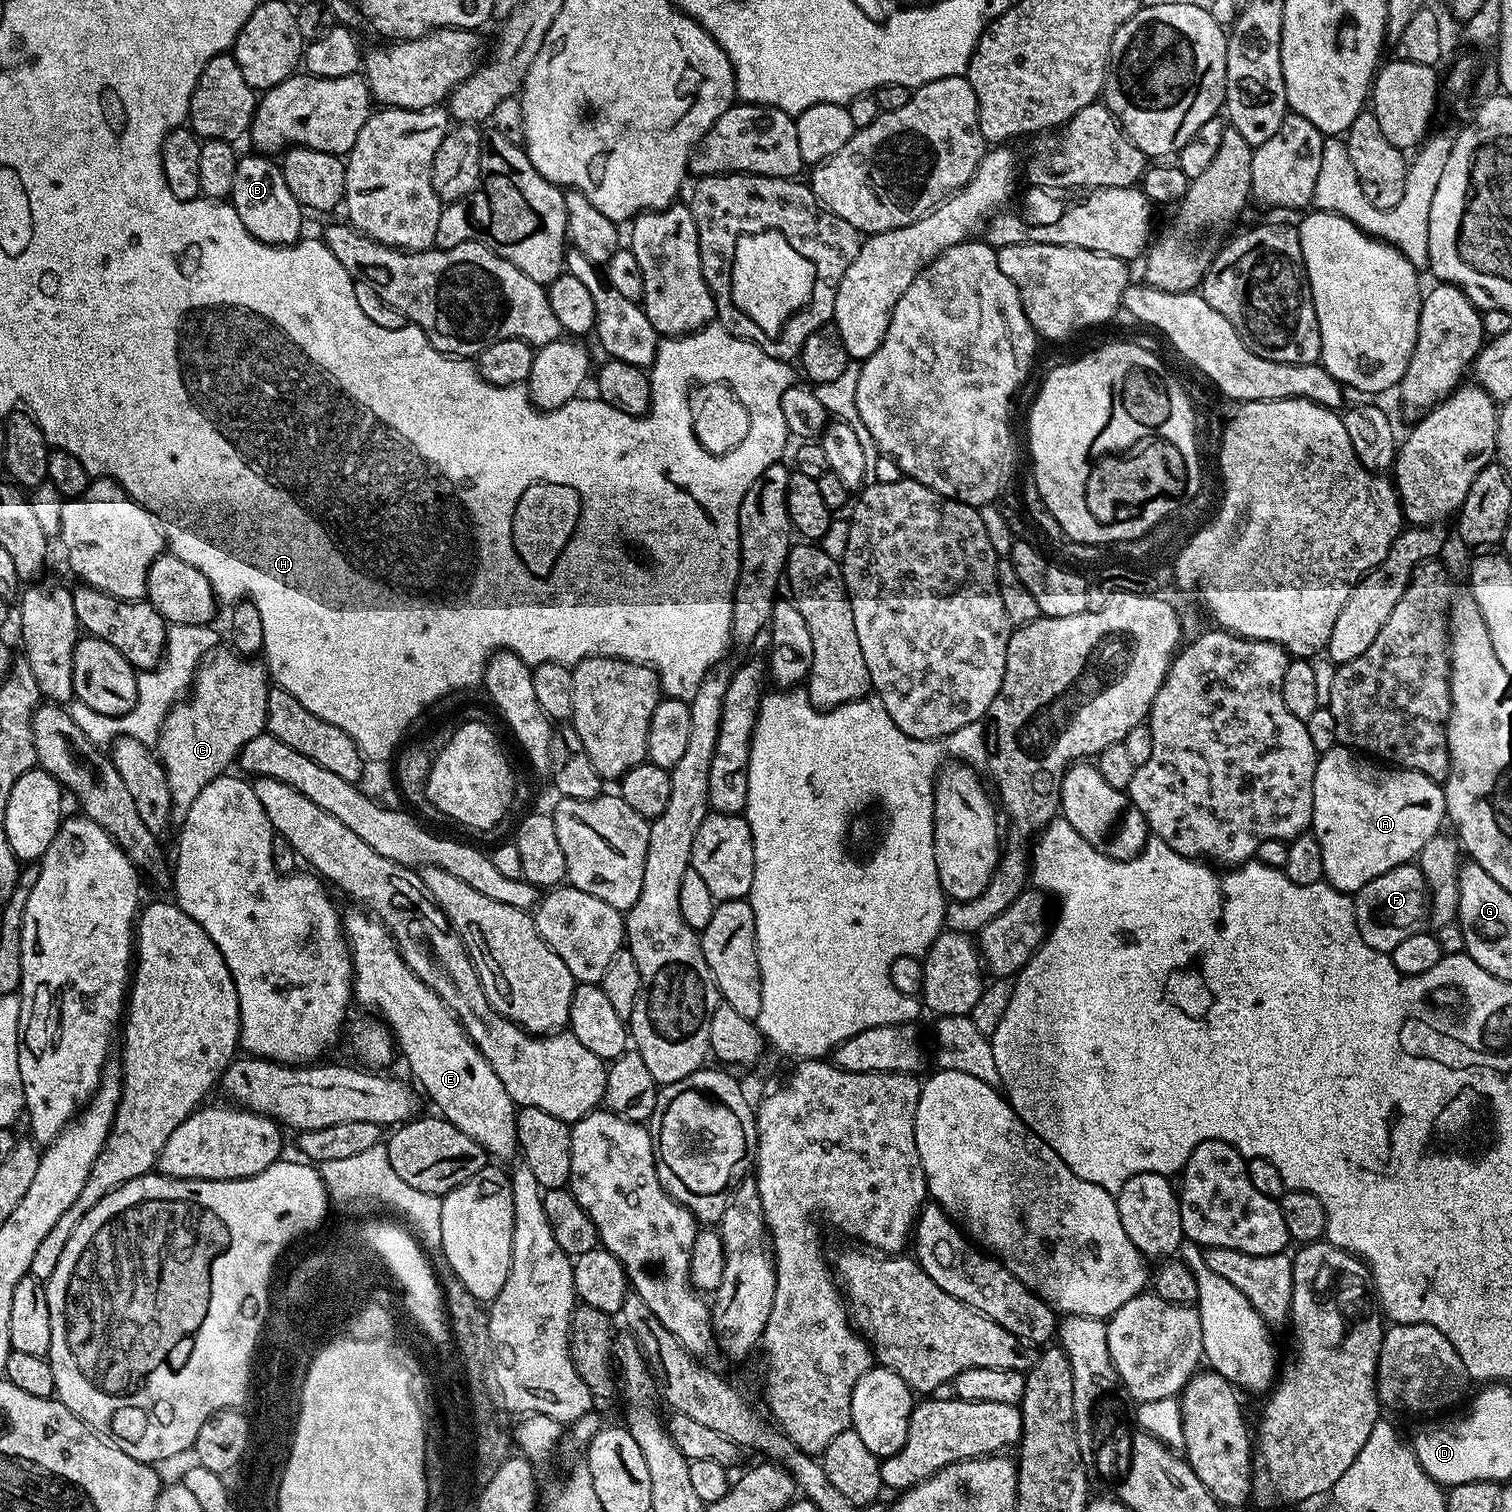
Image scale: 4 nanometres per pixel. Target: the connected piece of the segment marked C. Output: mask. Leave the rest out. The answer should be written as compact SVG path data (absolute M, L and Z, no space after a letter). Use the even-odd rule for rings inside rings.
M213 651L196 669L190 695L169 710L164 725L160 727L158 759L170 786L172 814L176 818L184 817L204 787L214 778L225 775L231 769L228 767L237 763L246 742L250 742L250 738L258 738L258 734L266 729L266 702L270 687L267 667L259 659L242 656L236 651L220 651Z

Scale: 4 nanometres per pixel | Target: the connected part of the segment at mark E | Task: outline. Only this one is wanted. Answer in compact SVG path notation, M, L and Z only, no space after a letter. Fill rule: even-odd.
M363 910L352 911L356 912L343 913L342 923L352 953L355 999L361 1000L364 1004L373 1004L380 1011L379 1019L388 1025L388 1030L398 1045L399 1055L400 1052L404 1055L404 1060L412 1071L411 1079L419 1085L427 1099L429 1096L440 1107L437 1108L439 1115L454 1126L458 1126L462 1134L474 1138L474 1142L481 1144L484 1151L493 1157L512 1155L515 1157L518 1152L516 1142L518 1105L510 1098L510 1094L506 1094L502 1078L494 1074L494 1066L486 1062L486 1058L480 1053L478 1046L474 1046L474 1042L460 1025L460 1019L448 1009L446 1002L442 1002L442 998L438 998L438 994L434 994L434 990L430 990L430 986L426 986L426 982L422 982L422 978L418 978L418 974L414 974L414 970L410 970L410 966L404 964L399 948L383 924Z

